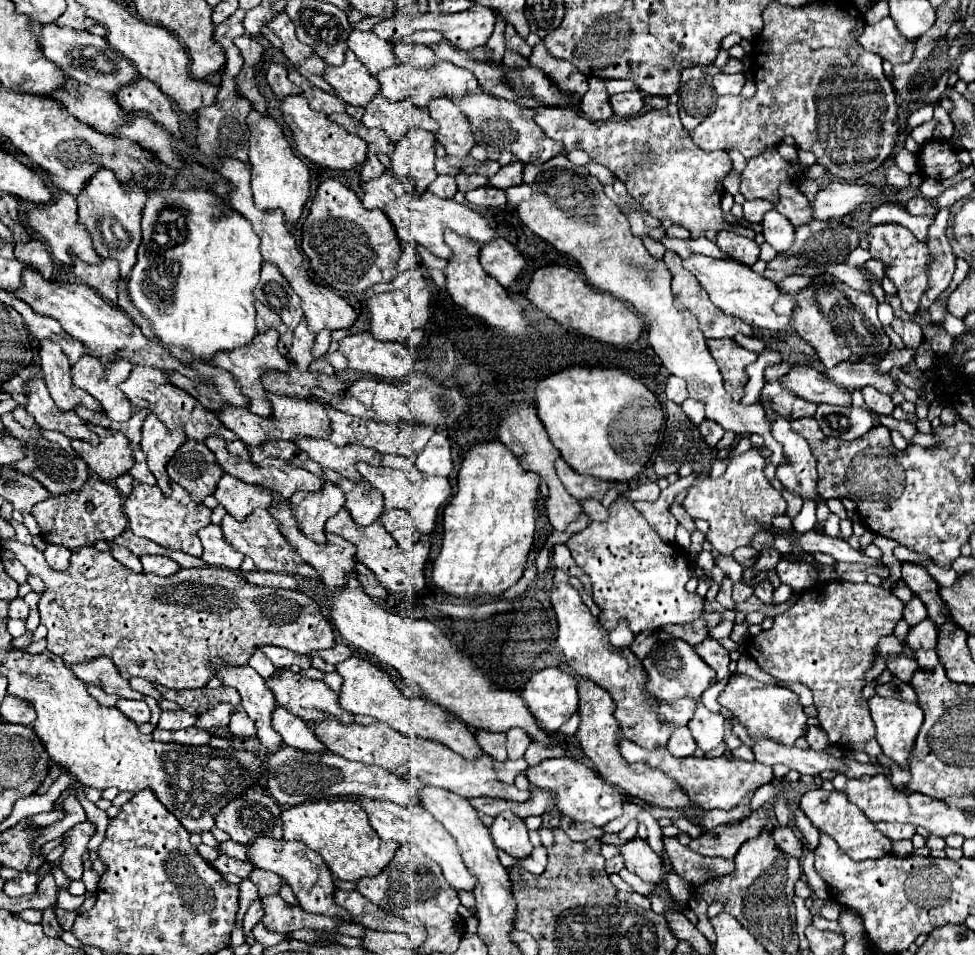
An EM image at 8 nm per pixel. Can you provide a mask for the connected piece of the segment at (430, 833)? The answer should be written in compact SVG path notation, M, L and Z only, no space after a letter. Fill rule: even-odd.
M359 798L359 802L361 802L361 808L369 816L371 828L377 832L377 836L381 840L393 840L397 844L405 844L405 834L407 834L411 838L411 842L415 842L425 852L425 856L429 856L431 860L435 860L443 868L443 874L445 874L447 882L453 888L457 888L457 890L459 888L473 890L475 878L465 868L465 864L463 864L463 860L461 860L459 852L457 852L455 840L449 838L449 832L429 812L425 812L423 808L401 808L401 806L393 804L393 802L375 800L375 798Z

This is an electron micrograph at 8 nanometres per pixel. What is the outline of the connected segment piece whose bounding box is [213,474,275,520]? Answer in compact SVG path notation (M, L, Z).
M223 474L213 496L235 520L245 520L253 514L255 508L269 508L275 504L273 496L263 488L243 484L229 474Z

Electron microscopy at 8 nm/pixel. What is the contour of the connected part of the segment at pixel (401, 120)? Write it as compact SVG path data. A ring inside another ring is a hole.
M377 94L367 106L365 116L361 122L367 128L381 128L391 142L399 142L409 128L423 128L423 130L437 130L437 124L431 120L429 112L423 108L417 108L413 100L403 98L397 102L391 102Z

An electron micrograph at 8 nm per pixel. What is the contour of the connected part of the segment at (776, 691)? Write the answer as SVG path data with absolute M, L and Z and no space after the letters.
M735 674L729 678L729 684L719 696L719 704L727 708L747 730L751 740L773 740L777 744L793 746L797 738L807 734L807 716L803 712L803 706L799 704L799 696L791 692L789 688L781 686L767 686L763 682L757 682L749 676Z

